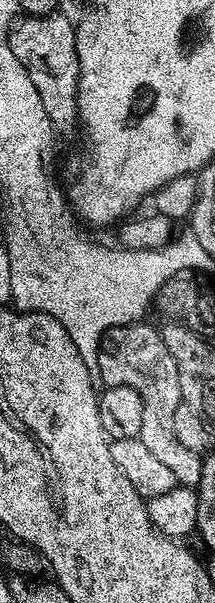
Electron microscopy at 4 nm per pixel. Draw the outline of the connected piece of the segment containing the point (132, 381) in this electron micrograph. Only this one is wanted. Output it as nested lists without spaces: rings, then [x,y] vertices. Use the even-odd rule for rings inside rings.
[[[144,321],[131,326],[116,326],[101,339],[96,373],[101,374],[109,388],[122,386],[139,392],[143,402],[143,428],[140,434],[157,434],[157,430],[173,430],[175,408],[182,406],[178,385],[178,370],[171,353],[161,338],[157,326],[145,326]]]

